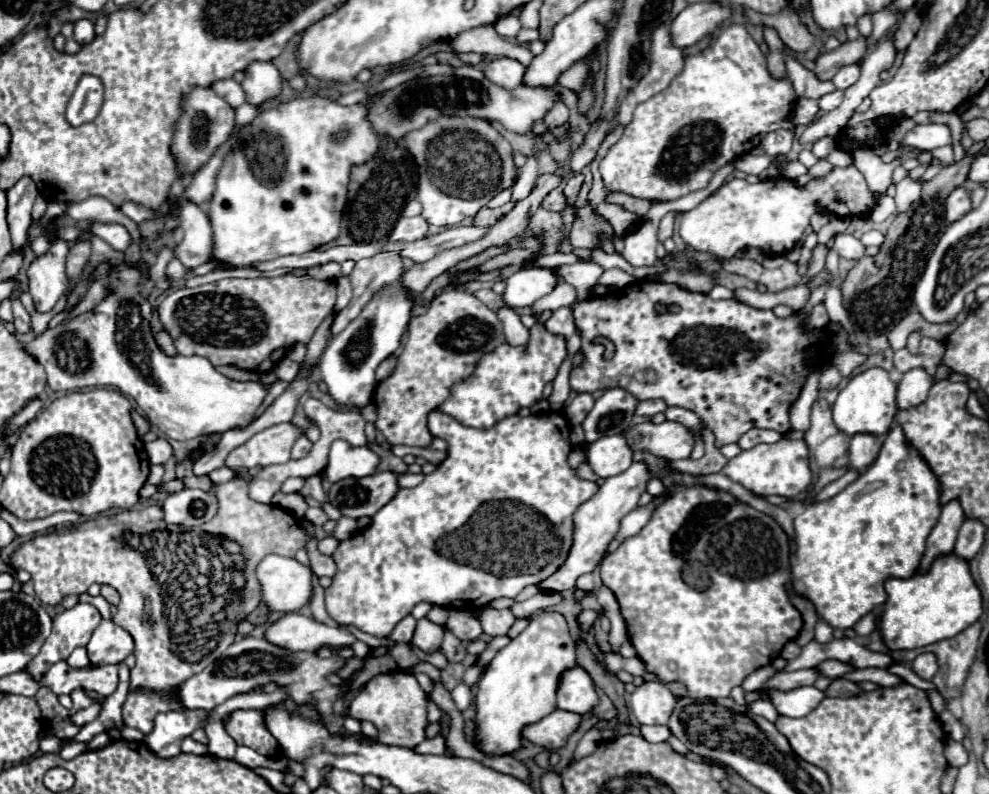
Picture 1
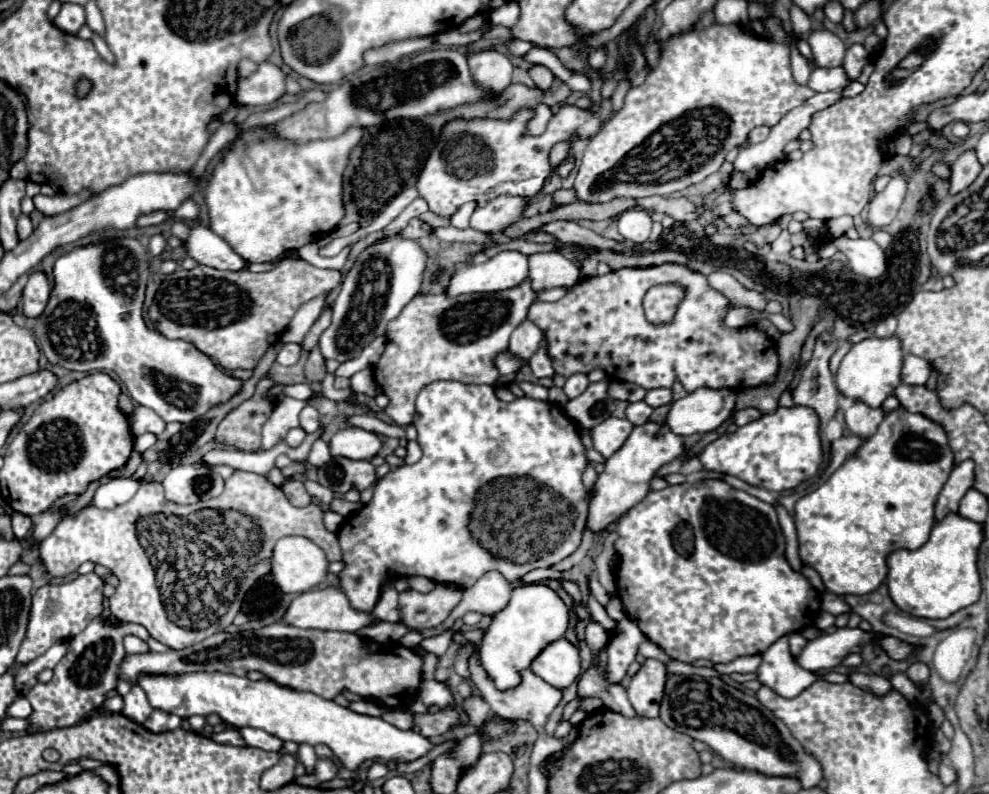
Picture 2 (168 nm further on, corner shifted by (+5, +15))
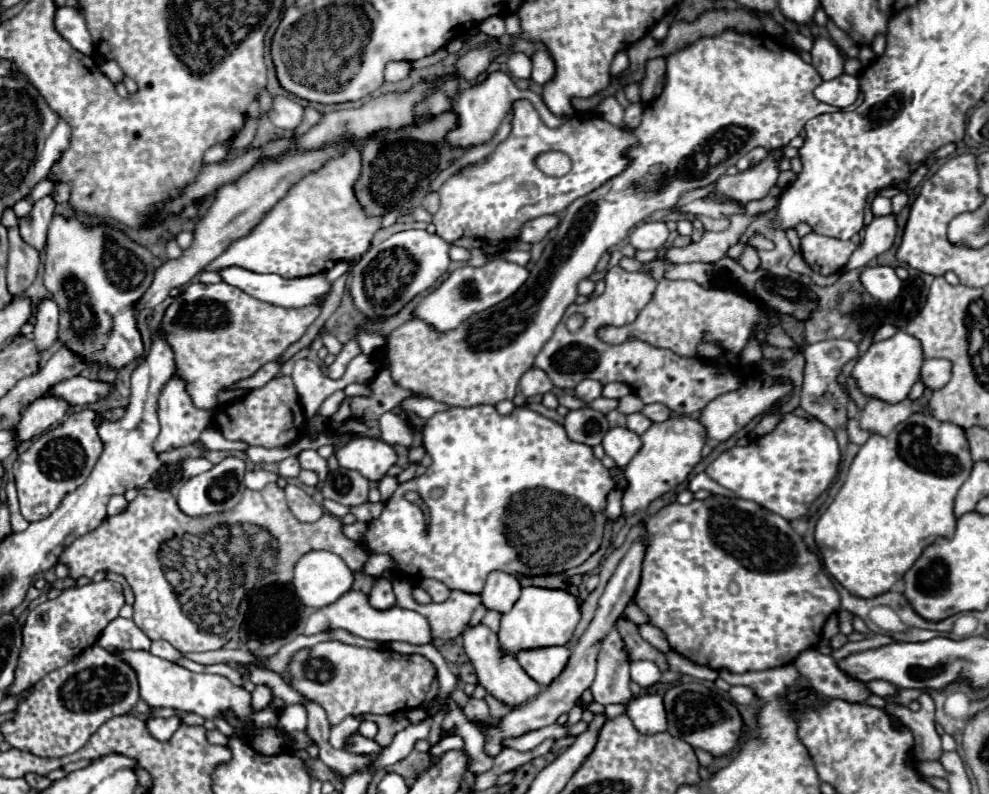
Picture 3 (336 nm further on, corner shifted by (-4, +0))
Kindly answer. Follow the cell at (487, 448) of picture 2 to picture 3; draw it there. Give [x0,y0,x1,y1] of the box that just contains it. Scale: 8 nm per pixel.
[364,405,616,593]

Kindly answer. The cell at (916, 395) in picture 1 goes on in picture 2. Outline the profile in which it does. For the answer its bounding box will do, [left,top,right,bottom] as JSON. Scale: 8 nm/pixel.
[901,354,929,384]

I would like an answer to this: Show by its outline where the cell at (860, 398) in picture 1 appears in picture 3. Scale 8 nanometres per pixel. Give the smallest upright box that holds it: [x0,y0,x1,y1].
[854,331,924,403]

